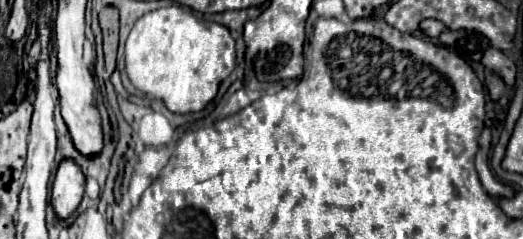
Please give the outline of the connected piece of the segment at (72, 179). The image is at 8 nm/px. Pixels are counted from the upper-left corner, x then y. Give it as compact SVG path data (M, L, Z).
M64 158L56 170L52 186L52 206L58 218L68 218L80 204L86 188L86 176L76 160Z

